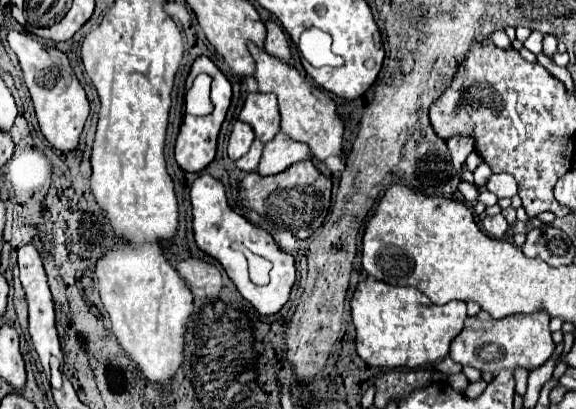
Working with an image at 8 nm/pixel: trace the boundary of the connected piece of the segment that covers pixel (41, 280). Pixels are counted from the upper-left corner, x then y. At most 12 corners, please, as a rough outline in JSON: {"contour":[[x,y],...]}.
{"contour":[[33,245],[17,251],[29,303],[29,335],[53,383],[63,359],[43,261]]}

